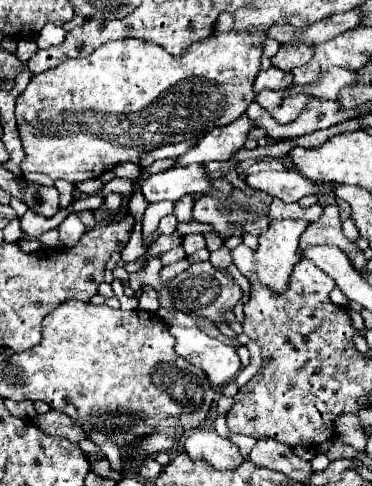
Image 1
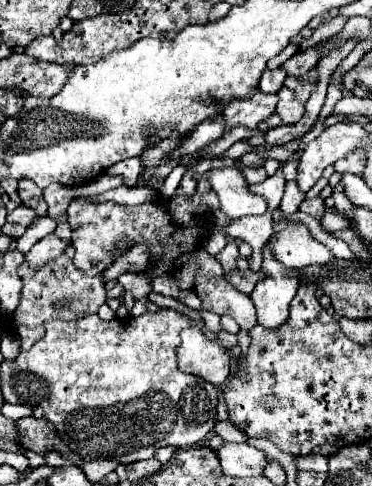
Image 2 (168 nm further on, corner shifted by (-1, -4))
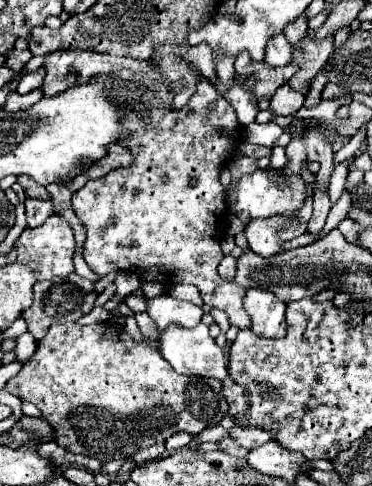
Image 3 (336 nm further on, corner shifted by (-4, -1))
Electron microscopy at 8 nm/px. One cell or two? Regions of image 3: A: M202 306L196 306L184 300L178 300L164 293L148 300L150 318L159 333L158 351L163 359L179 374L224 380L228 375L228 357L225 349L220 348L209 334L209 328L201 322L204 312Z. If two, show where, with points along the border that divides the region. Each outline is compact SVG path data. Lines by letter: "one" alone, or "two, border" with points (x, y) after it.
A: two, border (200, 322), (194, 326), (169, 323), (159, 334)

